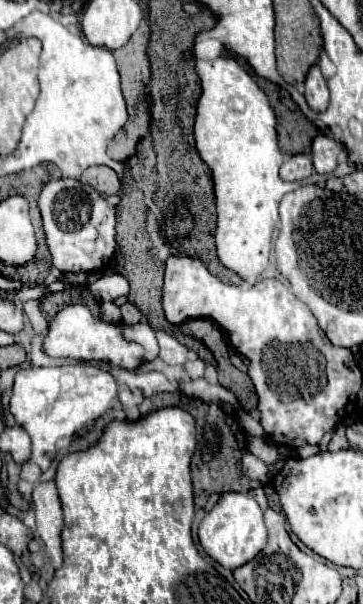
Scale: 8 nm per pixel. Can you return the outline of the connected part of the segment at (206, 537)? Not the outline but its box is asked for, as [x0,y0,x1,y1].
[198,493,266,571]

